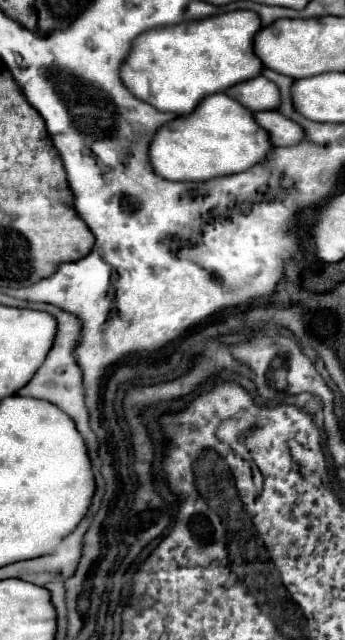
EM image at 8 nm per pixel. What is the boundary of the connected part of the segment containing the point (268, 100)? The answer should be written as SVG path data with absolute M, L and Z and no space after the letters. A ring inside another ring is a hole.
M254 78L254 82L246 82L246 86L234 86L230 96L248 106L252 112L278 110L280 106L280 90L268 78Z

